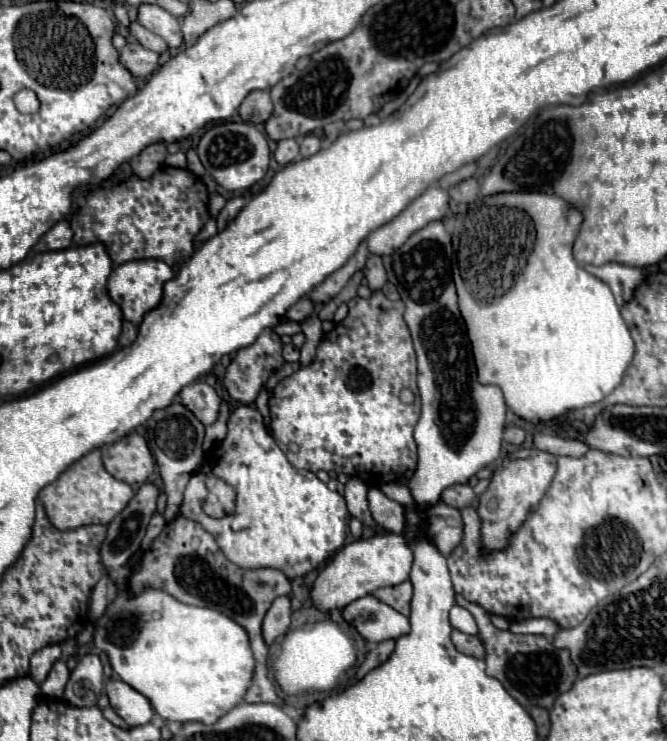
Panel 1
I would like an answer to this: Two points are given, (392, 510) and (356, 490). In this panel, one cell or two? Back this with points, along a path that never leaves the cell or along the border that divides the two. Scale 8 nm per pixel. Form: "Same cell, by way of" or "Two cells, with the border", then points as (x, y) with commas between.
Two cells, with the border (369, 488), (369, 493), (367, 494), (367, 500), (369, 501), (369, 510), (372, 514), (372, 517), (374, 518), (375, 526), (377, 526), (378, 530)

